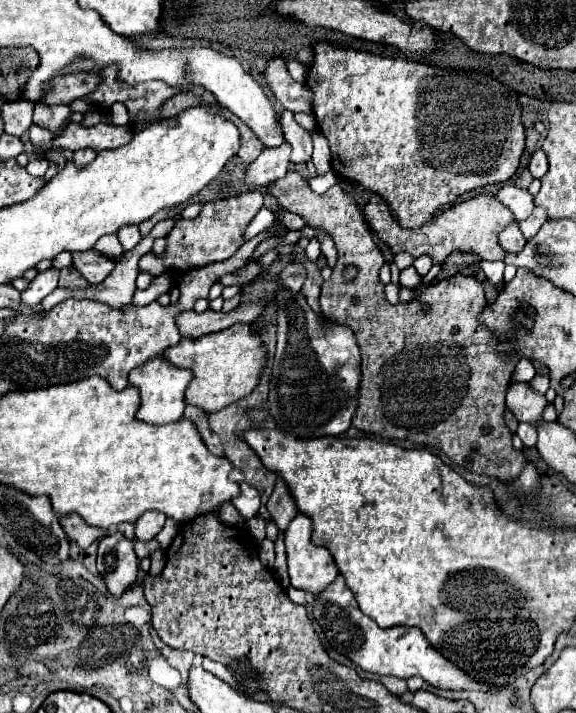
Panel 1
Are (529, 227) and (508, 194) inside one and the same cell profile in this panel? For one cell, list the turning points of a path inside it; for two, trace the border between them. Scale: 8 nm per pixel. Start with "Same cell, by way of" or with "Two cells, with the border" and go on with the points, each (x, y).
Two cells, with the border (519, 223), (525, 220), (525, 218), (527, 218), (527, 216), (529, 216), (529, 214), (531, 214), (531, 212), (536, 207)

